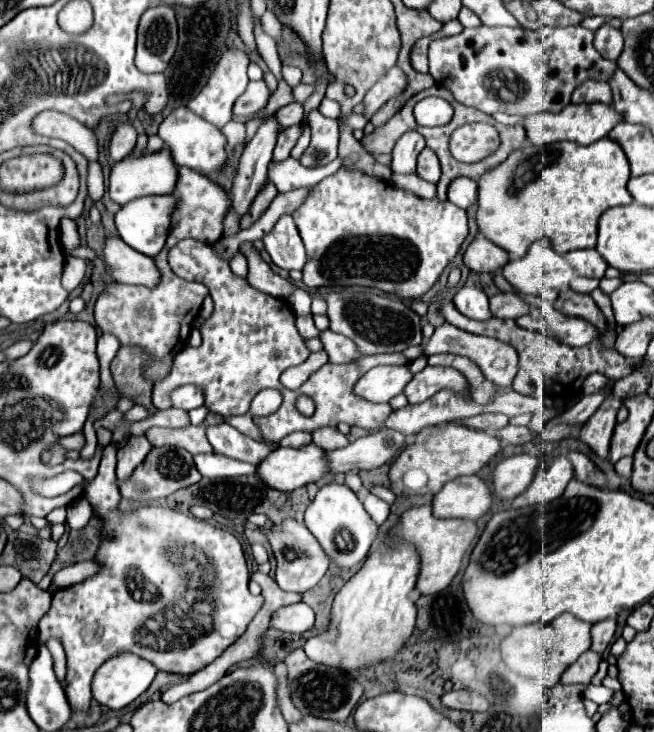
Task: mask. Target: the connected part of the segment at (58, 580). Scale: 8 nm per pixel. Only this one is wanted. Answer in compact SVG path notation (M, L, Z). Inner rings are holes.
M92 560L88 562L78 562L78 564L72 564L72 566L66 566L62 570L58 570L54 576L52 576L52 586L56 588L64 588L64 586L72 586L76 582L82 582L84 578L96 574L96 564Z

